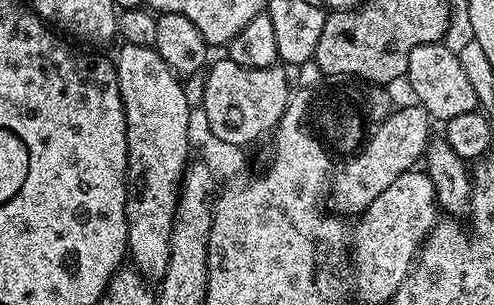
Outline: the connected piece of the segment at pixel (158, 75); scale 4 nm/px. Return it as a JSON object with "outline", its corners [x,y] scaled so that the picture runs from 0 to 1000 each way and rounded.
{"outline":[[[251,144],[245,161],[231,207],[255,374],[259,839],[294,918],[320,925],[344,859],[344,767],[364,659],[364,607],[385,534],[381,430],[393,361],[379,344],[366,252],[336,216],[314,157]]]}

